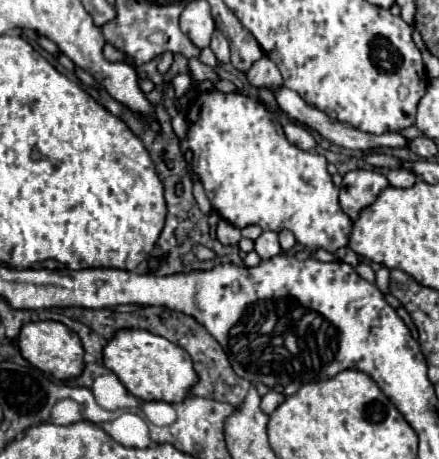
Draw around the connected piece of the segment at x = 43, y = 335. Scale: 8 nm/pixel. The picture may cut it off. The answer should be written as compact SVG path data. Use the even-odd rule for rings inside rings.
M51 320L29 322L27 326L23 326L23 330L19 334L19 350L21 350L23 358L29 360L35 368L53 374L57 380L77 378L85 368L83 346L81 346L79 336L61 322L51 322Z

